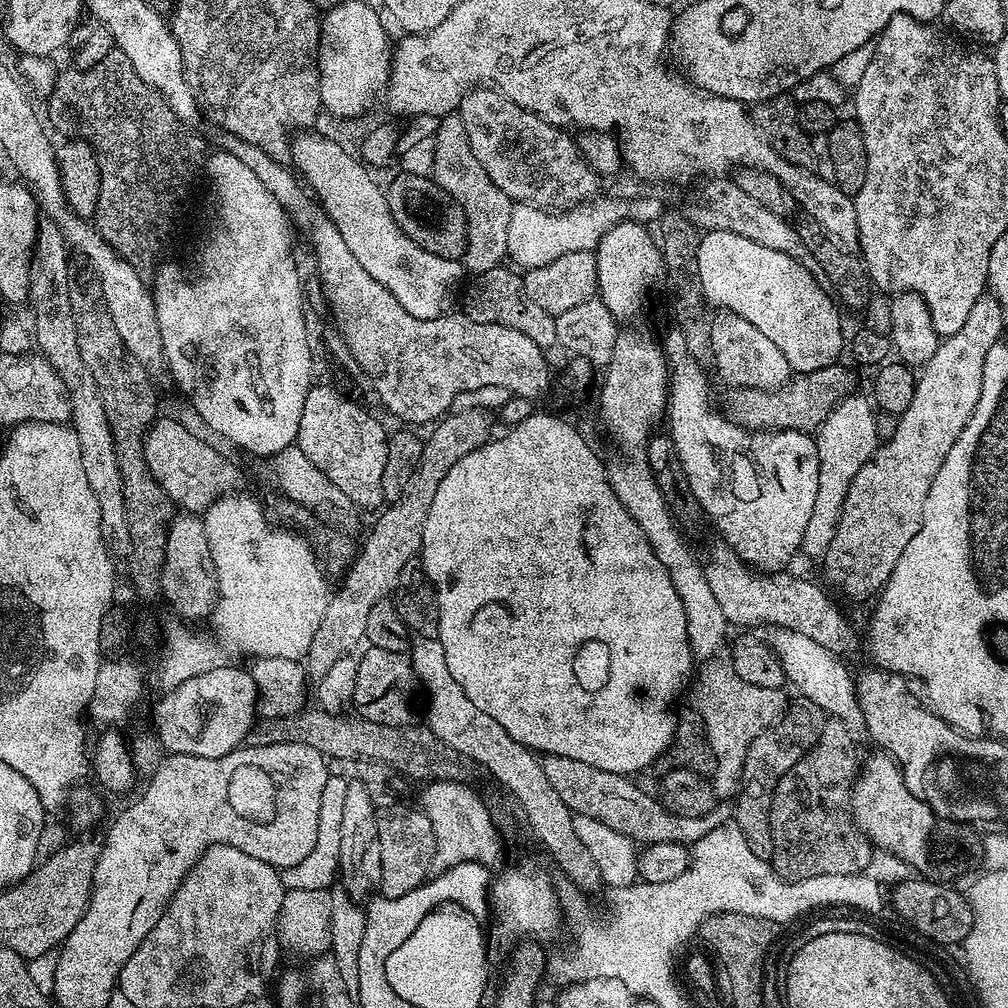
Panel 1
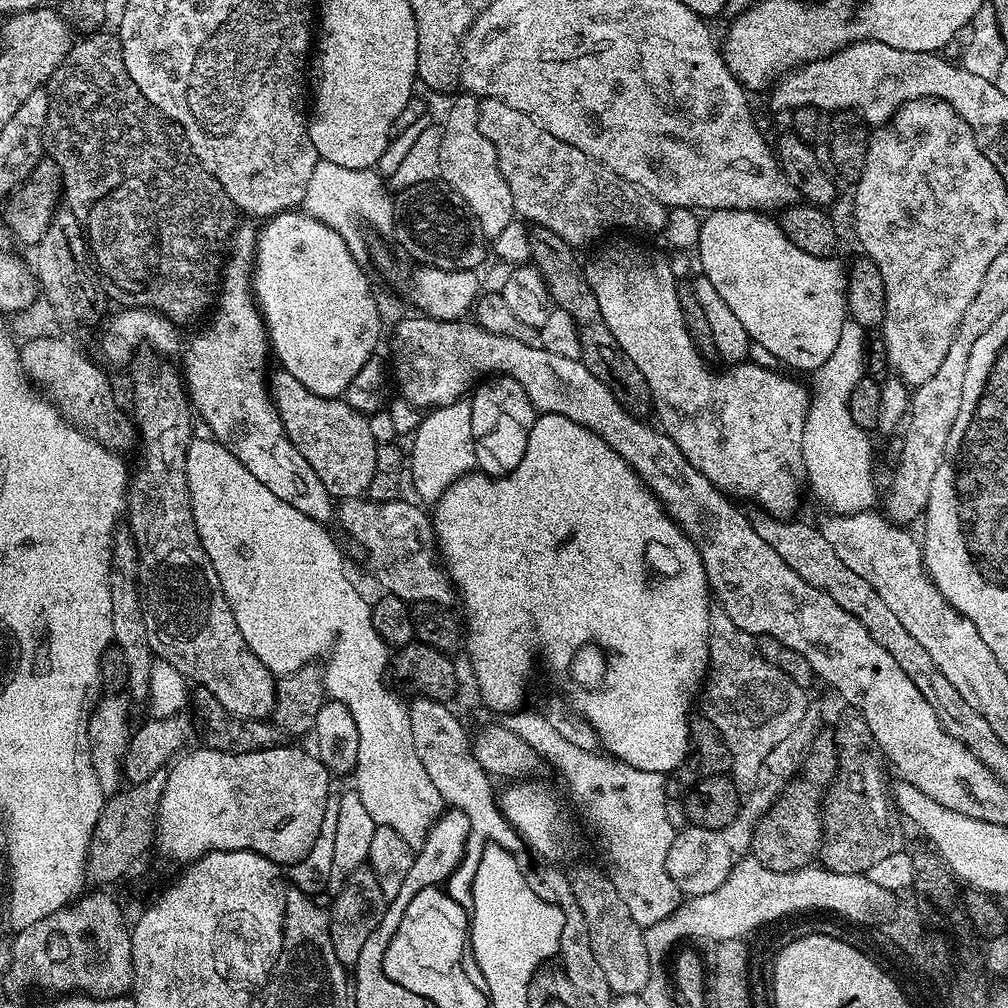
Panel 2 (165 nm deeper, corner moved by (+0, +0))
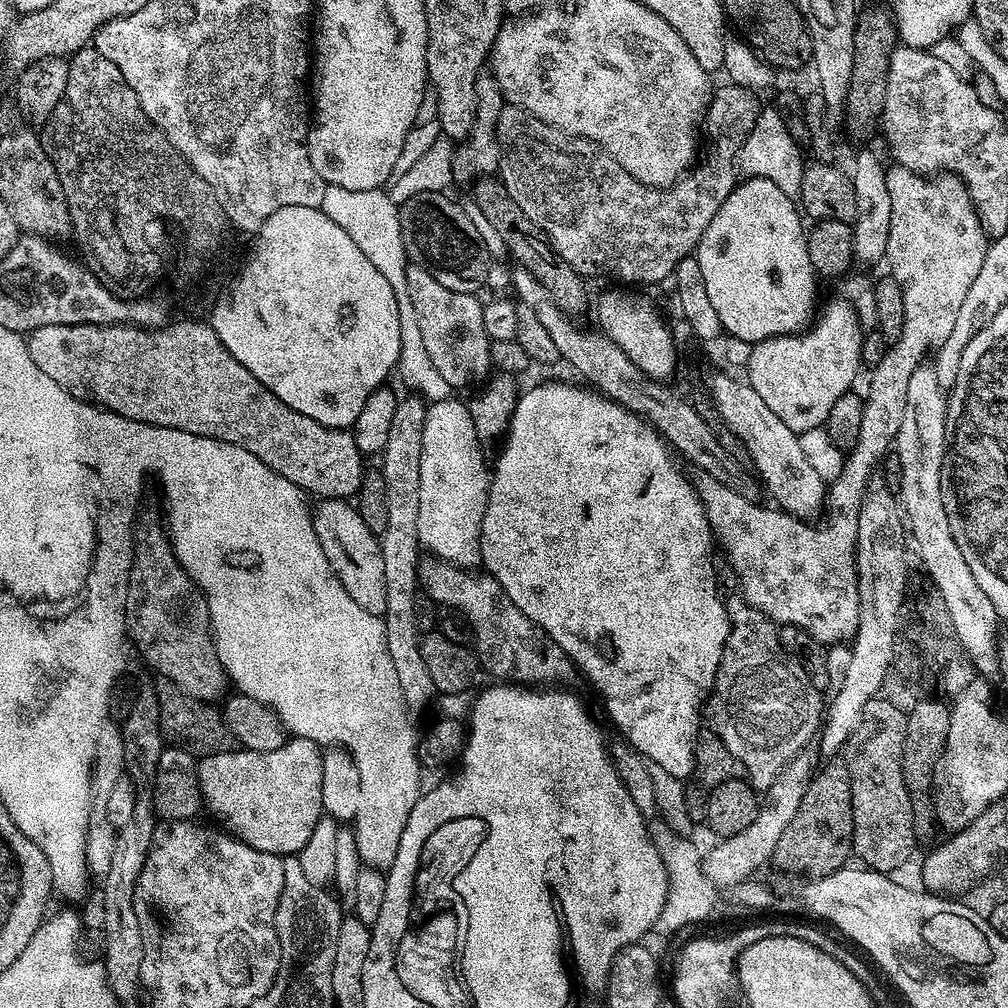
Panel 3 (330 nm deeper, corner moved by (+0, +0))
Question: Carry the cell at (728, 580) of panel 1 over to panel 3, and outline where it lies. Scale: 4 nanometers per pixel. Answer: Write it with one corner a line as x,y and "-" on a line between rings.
892,166
888,168
888,189
890,190
890,242
886,242
886,265
887,271
902,286
902,303
906,306
906,322
902,322
902,334
897,340
891,341
887,354
878,362
878,366
871,369
872,377
868,380
868,393
863,393
862,399
864,409
862,410
862,431
858,434
858,442
845,455
842,474
831,481
830,487
826,492
826,504
830,511
827,513
828,521
825,524
821,522
809,522
800,520
796,516
781,510
779,507
763,508
760,502
748,500
742,493
734,491
728,484
723,484
718,478
697,475
694,480
696,492
700,495
702,506
706,510
706,518
712,527
712,535
722,547
728,551
728,560
732,563
732,568
736,571
736,576
740,579
739,595
743,596
744,601
758,610
762,610
771,620
775,620
777,625
798,626
806,630
818,643
831,646
834,644
843,644
851,641
859,624
859,578
856,576
856,527
858,526
859,510
863,504
863,498
867,494
869,481
872,480
874,473
877,471
876,463
880,458
887,454
893,447
898,426
902,426
902,414
906,414
906,388
910,382
910,374
918,370
925,363
924,355
935,349
940,341
945,340
950,335
950,330
954,330
954,321
958,318
958,309
962,307
962,301
966,299
966,293
970,291
970,286
974,283
974,278
978,278
978,270
982,270
982,262
986,262
986,250
990,243
990,237
983,224
980,223
980,214
976,210
976,205
972,203
972,195
968,193
968,188
964,185
963,180
955,174
944,174
939,178
925,178
918,172
911,172
909,168
903,166

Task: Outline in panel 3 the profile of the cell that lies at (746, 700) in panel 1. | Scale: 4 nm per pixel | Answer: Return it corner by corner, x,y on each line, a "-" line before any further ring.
733,596
733,600
727,601
732,629
726,638
716,681
706,696
706,724
711,732
722,738
722,742
726,742
726,750
730,750
730,754
742,762
748,783
757,790
767,790
788,763
795,756
801,755
807,749
804,747
811,740
813,743
819,733
822,727
822,692
812,685
807,667
784,651
776,621
771,620
762,610
747,604
743,596

